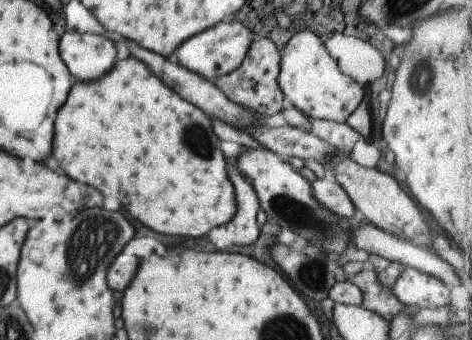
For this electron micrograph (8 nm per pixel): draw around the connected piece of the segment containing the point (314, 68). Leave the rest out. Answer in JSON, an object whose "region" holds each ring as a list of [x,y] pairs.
{"region":[[[301,31],[293,35],[281,53],[279,87],[286,100],[313,121],[346,122],[363,101],[365,89],[339,69],[337,61],[315,33]]]}

